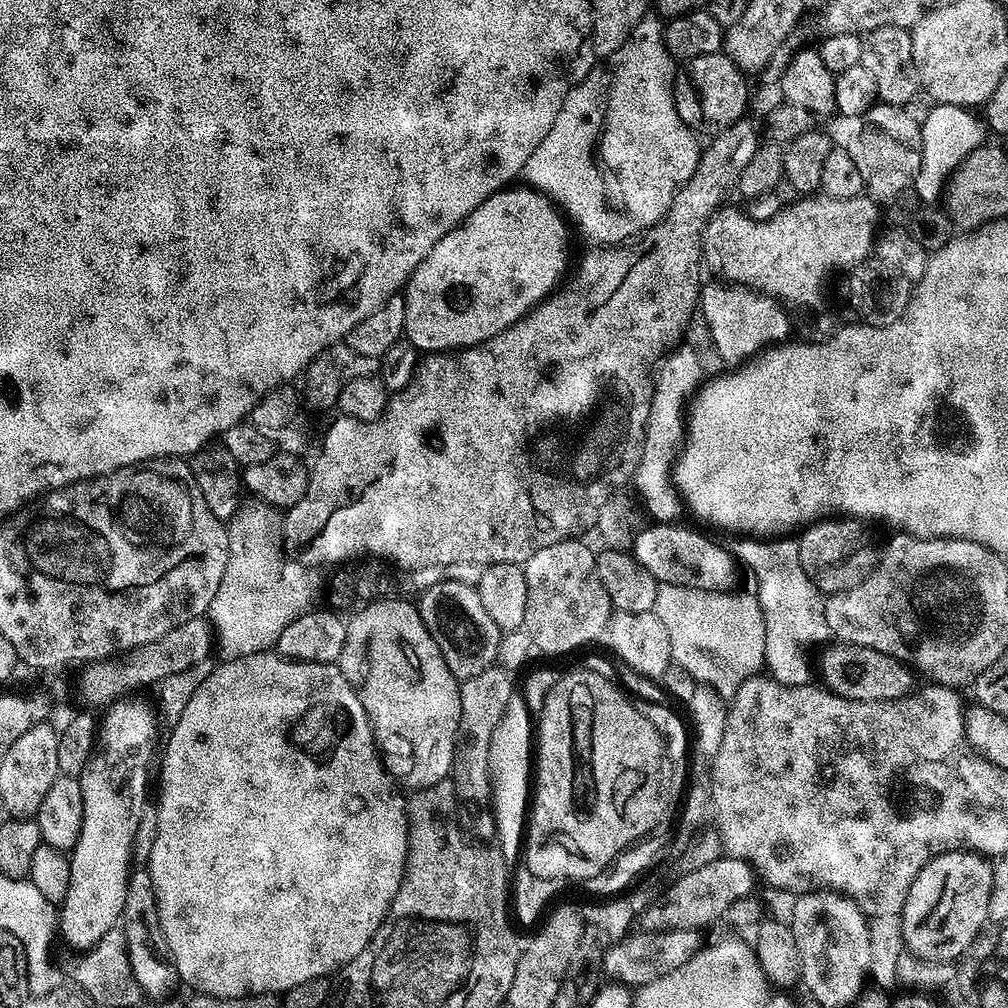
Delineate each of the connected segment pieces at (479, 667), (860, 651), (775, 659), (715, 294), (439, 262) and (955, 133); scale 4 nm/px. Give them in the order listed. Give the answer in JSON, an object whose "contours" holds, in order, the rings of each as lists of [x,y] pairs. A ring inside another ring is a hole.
{"contours":[[[[438,582],[423,589],[419,596],[422,622],[457,681],[474,678],[474,674],[482,674],[482,670],[495,665],[502,633],[498,626],[494,626],[490,614],[486,614],[475,588],[465,586],[462,582]]],[[[833,643],[833,648],[825,654],[818,664],[818,672],[824,675],[823,687],[847,700],[897,700],[899,696],[909,695],[916,684],[917,677],[907,664],[878,650],[870,650],[853,644]]],[[[736,538],[730,551],[756,575],[760,583],[758,599],[762,610],[762,622],[766,626],[766,654],[764,668],[767,675],[779,684],[802,686],[814,676],[814,668],[808,665],[807,648],[829,639],[824,613],[825,593],[821,592],[800,565],[800,541],[796,538]]],[[[715,283],[701,287],[698,312],[701,317],[704,315],[708,336],[722,359],[744,362],[765,348],[789,339],[788,316],[784,313],[787,311],[780,301],[740,284]]],[[[509,186],[486,198],[478,210],[469,214],[457,228],[447,232],[434,250],[418,262],[402,292],[406,306],[404,336],[417,353],[450,352],[484,344],[511,324],[517,324],[527,312],[547,300],[565,279],[570,229],[565,213],[543,192],[527,186],[516,187]]],[[[933,103],[928,117],[922,120],[921,128],[921,166],[919,175],[915,179],[914,191],[924,206],[932,206],[943,197],[946,191],[948,179],[952,171],[960,165],[963,160],[974,149],[985,143],[985,125],[975,115],[975,111],[967,108],[959,108],[956,104]]]]}

